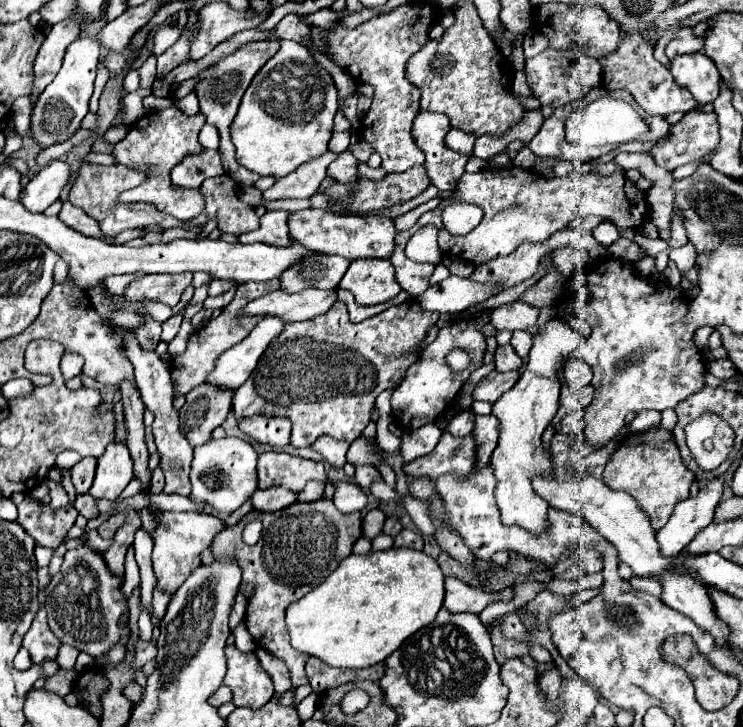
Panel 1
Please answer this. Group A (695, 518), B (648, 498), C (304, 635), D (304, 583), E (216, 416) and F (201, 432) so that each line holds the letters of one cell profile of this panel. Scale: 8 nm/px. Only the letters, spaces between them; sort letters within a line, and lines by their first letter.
A
B
C
D
E F

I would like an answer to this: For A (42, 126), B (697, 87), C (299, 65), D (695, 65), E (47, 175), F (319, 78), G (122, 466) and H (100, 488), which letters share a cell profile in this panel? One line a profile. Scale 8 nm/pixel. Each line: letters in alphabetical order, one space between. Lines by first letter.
A
B D
C F
E
G H

